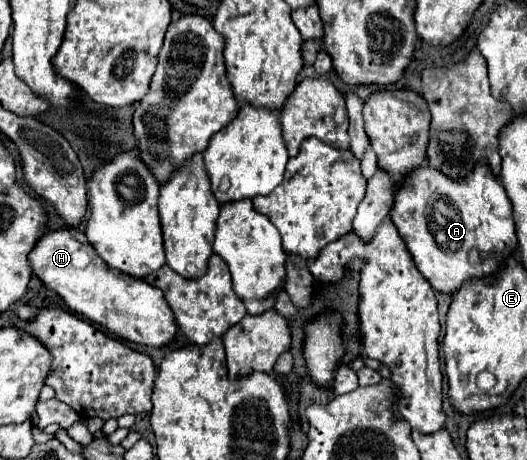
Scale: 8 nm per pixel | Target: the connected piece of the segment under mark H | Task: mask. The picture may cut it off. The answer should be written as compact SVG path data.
M70 229L46 231L28 255L34 275L52 291L56 291L64 303L78 315L106 327L110 333L148 347L168 345L176 333L176 321L162 299L162 291L146 283L124 275L106 263L92 251L90 243L80 243L72 237Z

